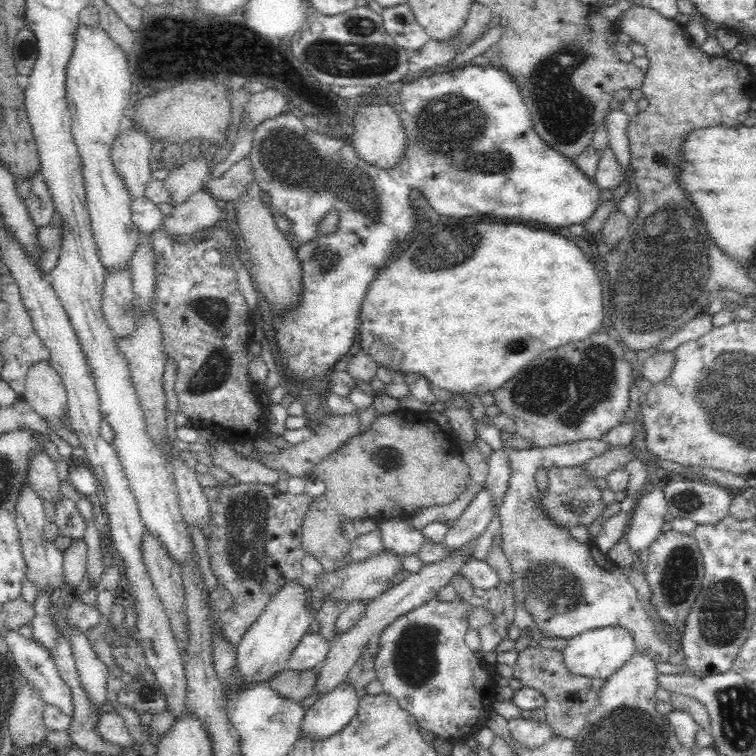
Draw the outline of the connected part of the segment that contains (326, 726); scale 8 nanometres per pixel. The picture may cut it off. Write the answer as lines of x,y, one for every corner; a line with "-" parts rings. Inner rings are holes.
344,679
330,692
324,692
306,711
300,733
307,738
328,738
342,730
356,714
359,702
357,691

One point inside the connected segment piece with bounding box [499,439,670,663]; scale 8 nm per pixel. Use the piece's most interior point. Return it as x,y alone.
569,587

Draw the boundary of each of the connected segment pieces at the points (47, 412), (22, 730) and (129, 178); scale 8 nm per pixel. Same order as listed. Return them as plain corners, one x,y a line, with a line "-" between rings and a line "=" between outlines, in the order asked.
38,360
26,372
24,400
43,421
60,419
68,411
62,378
49,360
=
26,681
18,686
9,716
9,731
18,752
39,747
46,741
48,730
43,719
46,705
=
134,126
121,130
111,146
111,162
132,200
145,196
147,184
152,178
151,148
150,137

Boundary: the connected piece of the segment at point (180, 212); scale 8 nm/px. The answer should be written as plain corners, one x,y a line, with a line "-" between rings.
204,188
194,192
182,204
174,206
172,214
163,218
163,231
170,236
192,234
201,228
220,225
223,214
216,199

